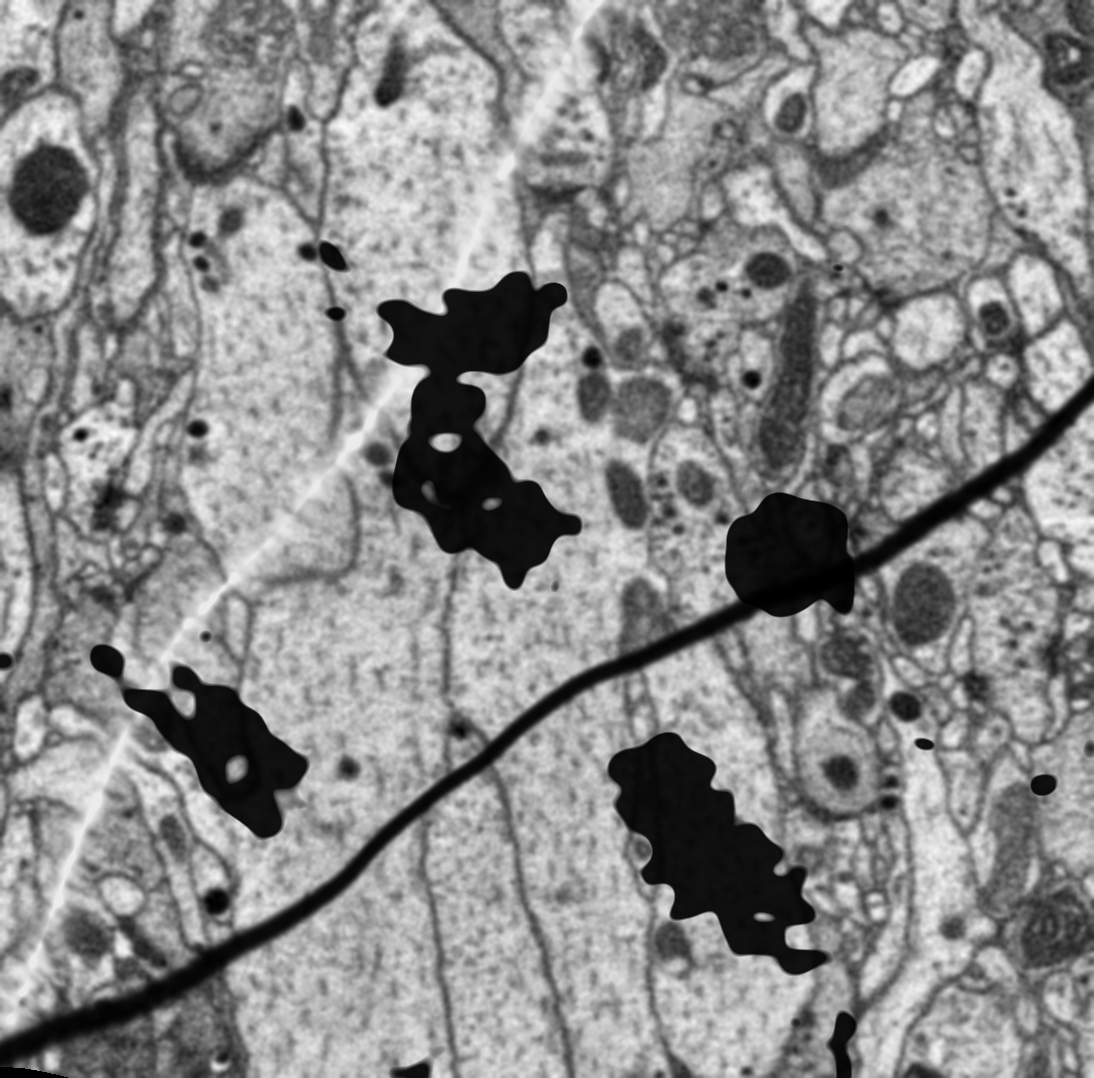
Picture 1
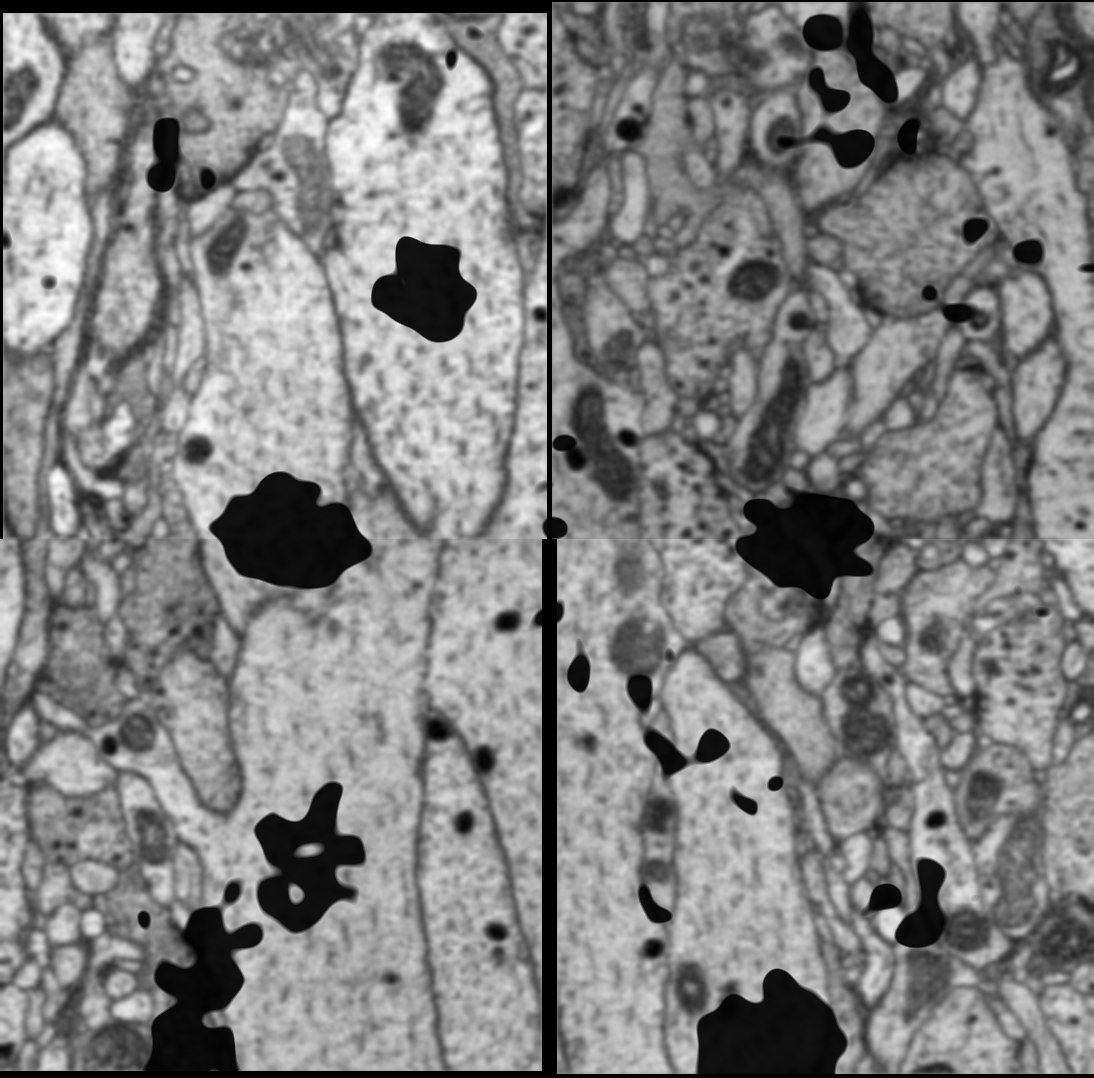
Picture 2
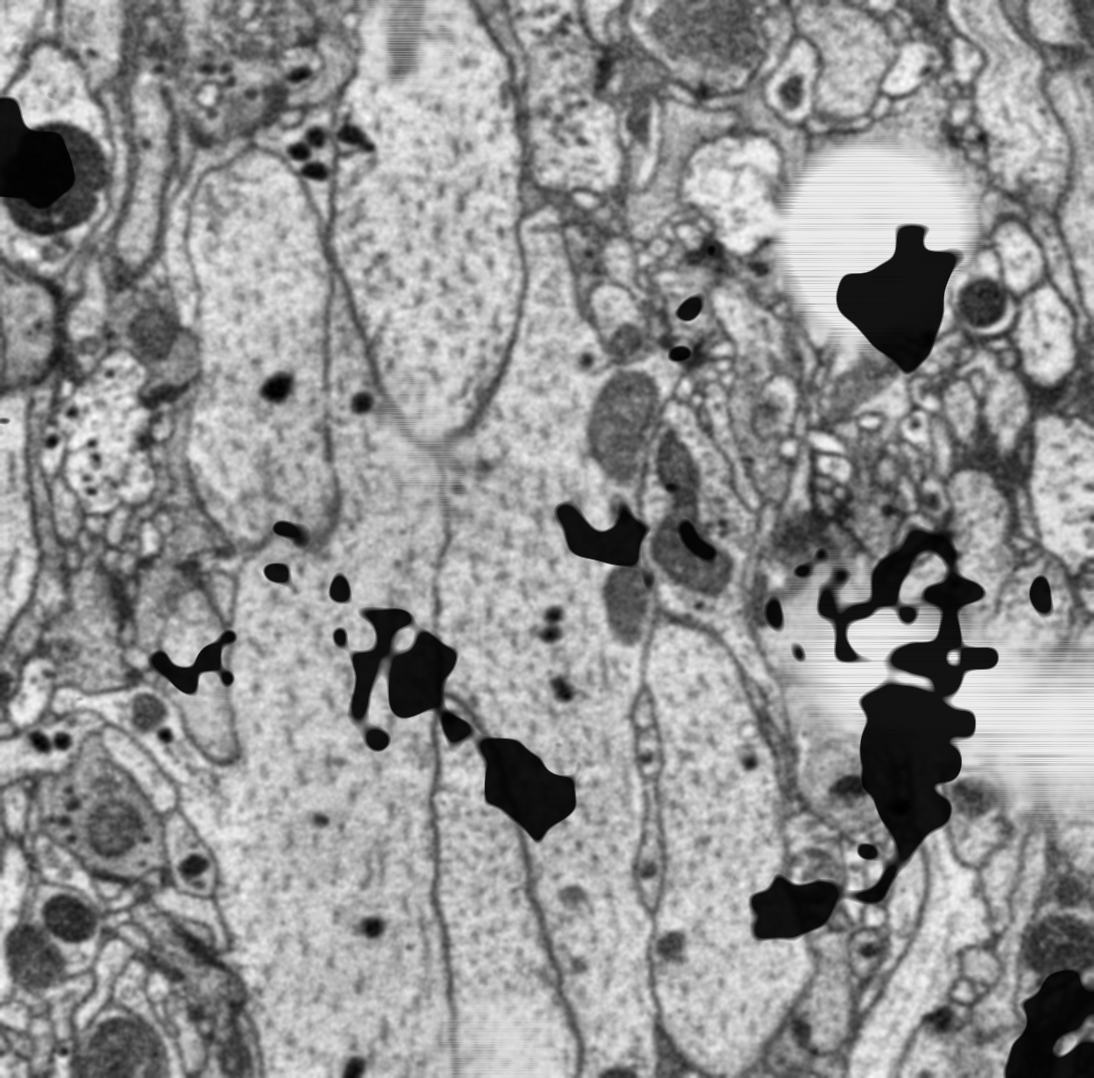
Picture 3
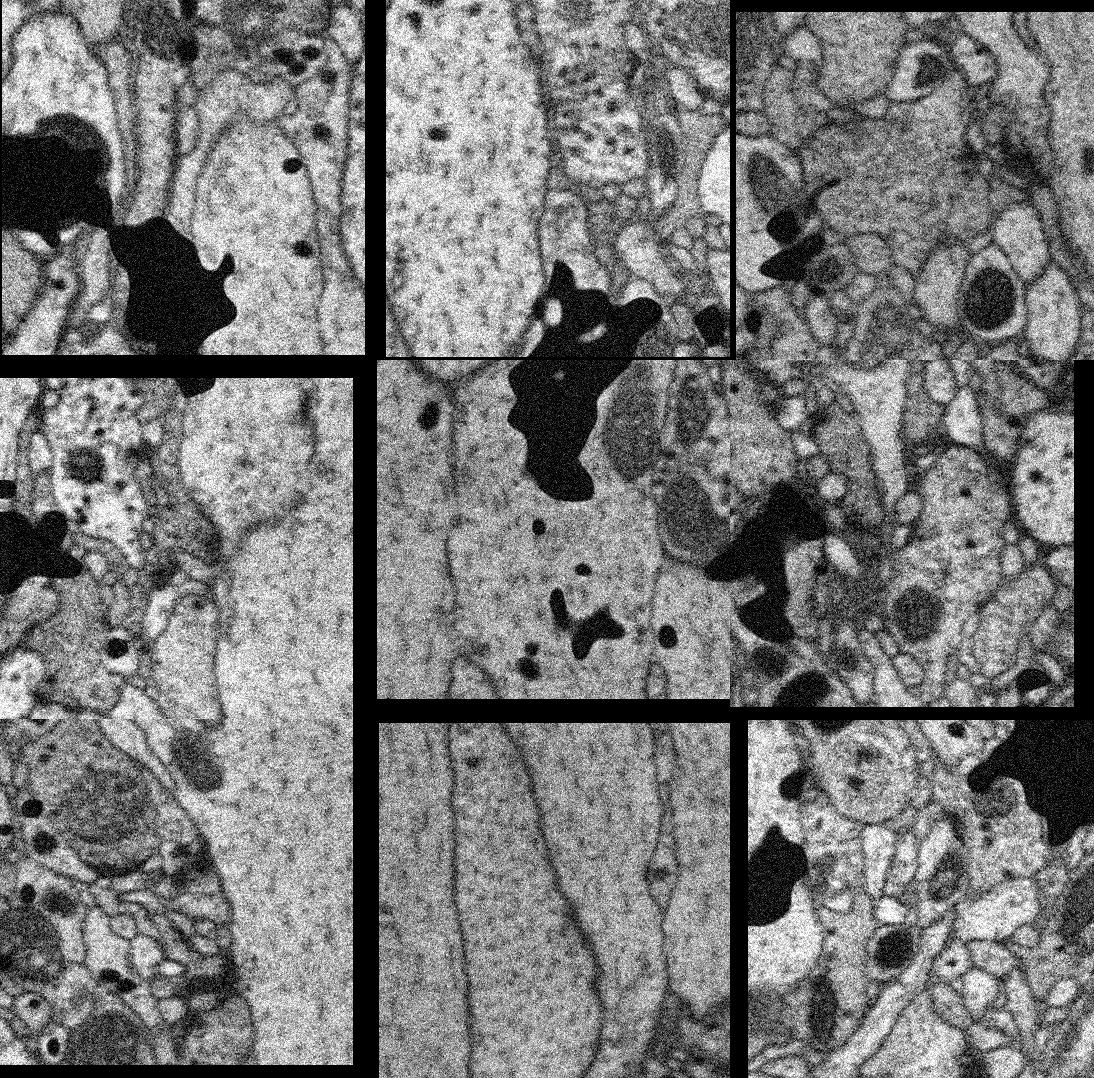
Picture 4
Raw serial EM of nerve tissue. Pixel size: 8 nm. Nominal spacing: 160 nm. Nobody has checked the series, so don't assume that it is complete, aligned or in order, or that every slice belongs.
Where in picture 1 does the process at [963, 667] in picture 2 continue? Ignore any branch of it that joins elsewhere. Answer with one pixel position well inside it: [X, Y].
[960, 663]

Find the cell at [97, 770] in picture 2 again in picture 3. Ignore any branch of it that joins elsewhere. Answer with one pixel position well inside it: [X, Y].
[43, 750]

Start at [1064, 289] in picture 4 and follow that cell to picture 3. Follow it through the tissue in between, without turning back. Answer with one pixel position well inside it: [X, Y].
[1045, 335]

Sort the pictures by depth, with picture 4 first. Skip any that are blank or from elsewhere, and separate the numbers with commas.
4, 3, 1, 2

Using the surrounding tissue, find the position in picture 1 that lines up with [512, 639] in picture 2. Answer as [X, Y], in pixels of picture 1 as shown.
[533, 655]

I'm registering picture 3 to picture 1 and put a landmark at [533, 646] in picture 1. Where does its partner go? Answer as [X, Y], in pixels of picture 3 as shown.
[518, 637]

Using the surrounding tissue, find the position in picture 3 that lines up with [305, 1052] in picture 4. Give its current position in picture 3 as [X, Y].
[317, 1066]

